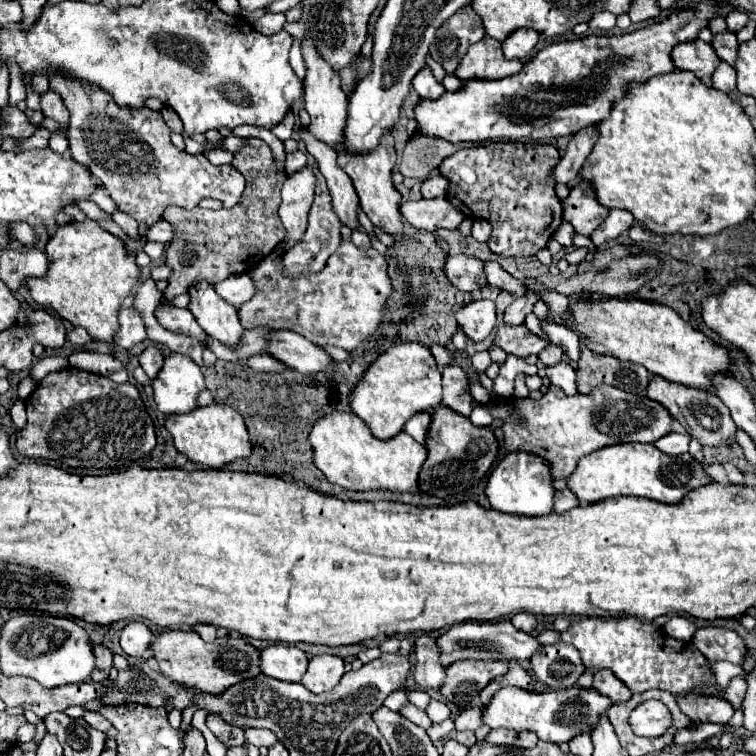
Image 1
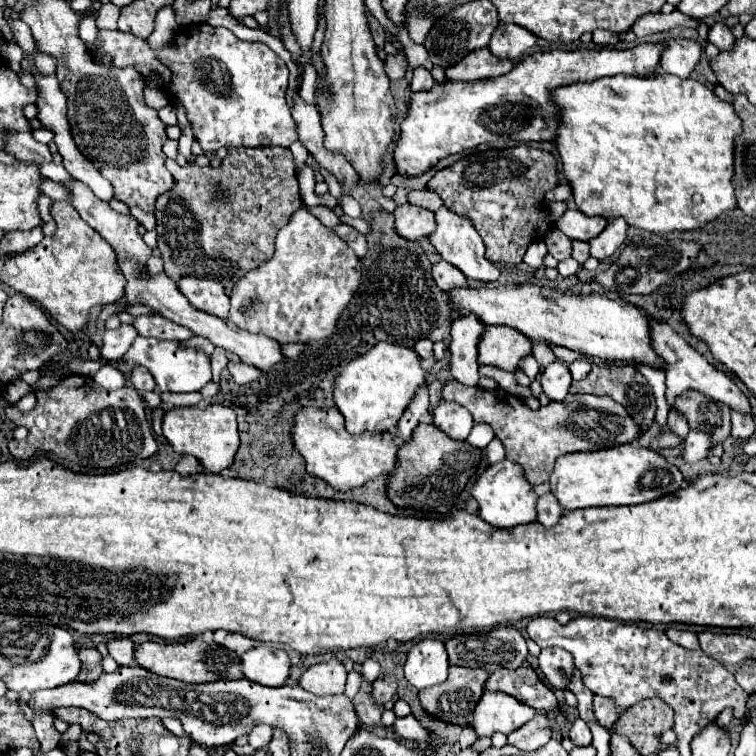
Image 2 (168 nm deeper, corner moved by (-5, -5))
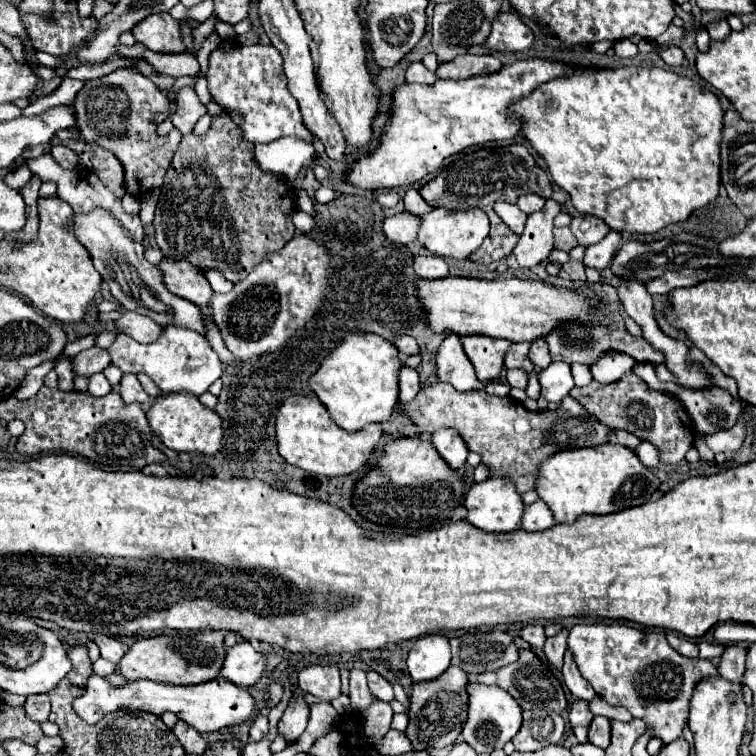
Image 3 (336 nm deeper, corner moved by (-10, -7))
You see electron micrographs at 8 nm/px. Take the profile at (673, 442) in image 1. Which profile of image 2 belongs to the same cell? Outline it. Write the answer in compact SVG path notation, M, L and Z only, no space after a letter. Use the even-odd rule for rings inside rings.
M689 429L687 437L683 441L683 459L689 463L705 459L707 453L713 449L713 445L715 445L715 441L711 441L711 437L707 437L707 433Z

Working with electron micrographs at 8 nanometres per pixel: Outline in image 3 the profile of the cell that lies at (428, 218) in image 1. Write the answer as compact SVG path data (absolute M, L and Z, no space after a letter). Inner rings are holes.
M402 211L394 217L388 217L384 221L384 235L388 239L392 239L394 243L402 243L408 245L412 241L418 239L418 231L420 231L420 217L408 211Z

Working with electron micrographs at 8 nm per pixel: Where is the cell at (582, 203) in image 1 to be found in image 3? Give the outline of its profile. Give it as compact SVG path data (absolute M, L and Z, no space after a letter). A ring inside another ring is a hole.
M594 215L574 217L572 223L570 223L570 229L572 229L574 237L578 239L578 243L584 245L584 247L602 241L606 237L606 233L610 231L610 227L604 221L600 221L598 217L594 217Z

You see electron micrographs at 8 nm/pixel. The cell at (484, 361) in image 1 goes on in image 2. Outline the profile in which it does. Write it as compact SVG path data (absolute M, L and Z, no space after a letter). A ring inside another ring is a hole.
M481 367L479 371L481 371L481 375L495 379L501 389L505 389L505 391L509 391L509 393L515 393L517 397L523 397L523 399L525 399L532 396L529 387L521 387L521 385L517 383L515 373L509 373L509 371L503 371L503 369L495 369L495 367Z

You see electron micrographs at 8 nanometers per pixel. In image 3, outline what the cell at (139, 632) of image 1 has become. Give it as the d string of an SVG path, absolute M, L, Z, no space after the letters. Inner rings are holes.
M98 635L94 639L94 643L100 647L100 653L104 659L112 661L114 665L118 665L126 653L126 647L118 641L118 639L112 639L112 637L106 637L106 635Z

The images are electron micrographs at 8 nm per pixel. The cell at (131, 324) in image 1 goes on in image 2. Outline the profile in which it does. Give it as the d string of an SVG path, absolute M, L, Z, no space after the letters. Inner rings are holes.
M121 325L115 331L105 331L103 341L99 345L101 357L107 361L119 361L123 357L123 353L127 353L127 349L131 347L135 335L137 335L137 331L131 325Z

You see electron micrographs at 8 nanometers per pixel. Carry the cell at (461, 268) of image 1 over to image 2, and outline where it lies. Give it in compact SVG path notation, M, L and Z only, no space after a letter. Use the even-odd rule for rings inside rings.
M447 261L435 263L431 267L431 275L433 275L435 283L439 285L439 289L443 289L443 291L451 291L453 287L459 287L459 285L461 287L469 287L467 285L467 277L457 267L453 267Z

